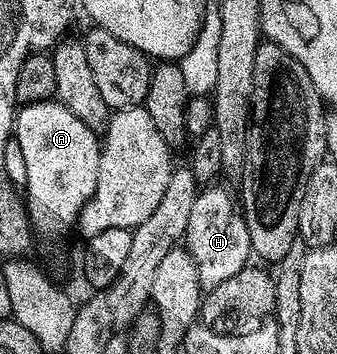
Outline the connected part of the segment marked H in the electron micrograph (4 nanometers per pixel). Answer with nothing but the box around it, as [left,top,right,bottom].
[183,183,251,290]

